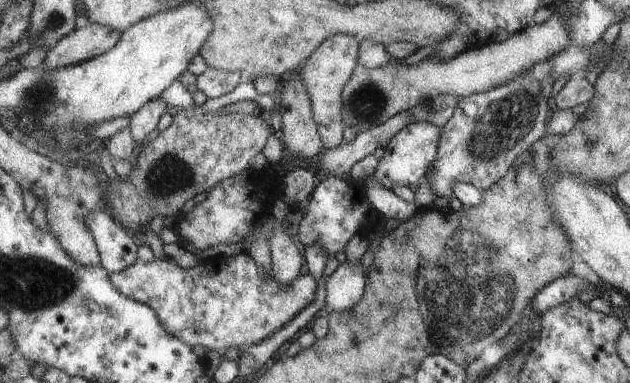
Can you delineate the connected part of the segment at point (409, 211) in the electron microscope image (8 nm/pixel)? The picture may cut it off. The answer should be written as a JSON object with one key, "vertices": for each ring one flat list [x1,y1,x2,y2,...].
{"vertices":[[368,167,368,169,369,174,363,177,364,185,367,187,368,199,382,215,382,218,396,218,403,223,407,218,413,216,417,210,414,202,405,202,389,188,383,188,375,176,374,168]]}

